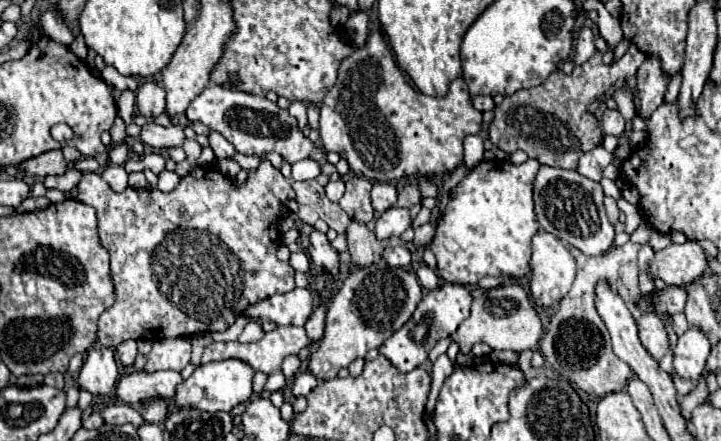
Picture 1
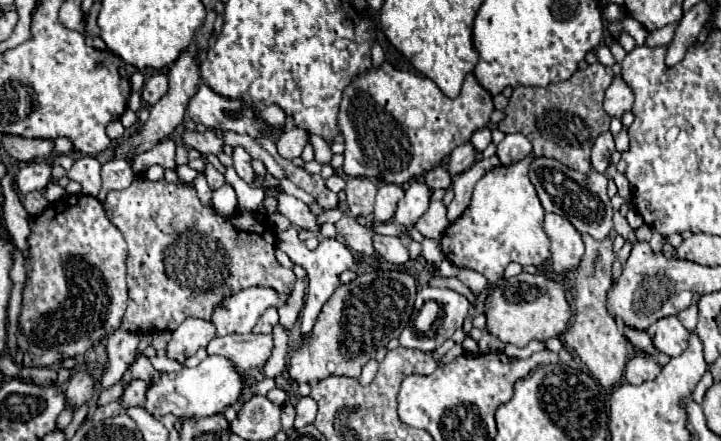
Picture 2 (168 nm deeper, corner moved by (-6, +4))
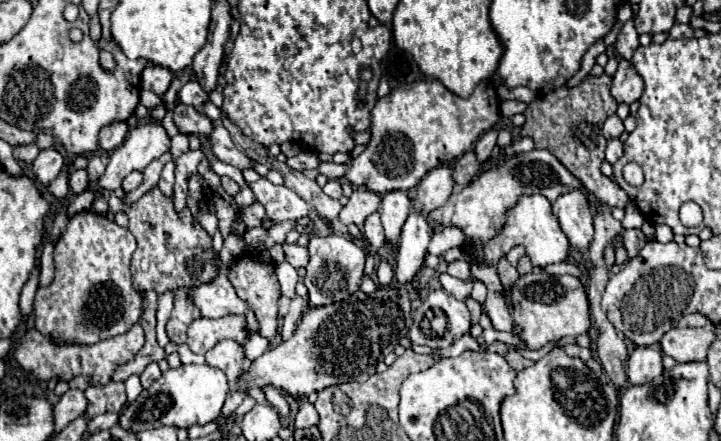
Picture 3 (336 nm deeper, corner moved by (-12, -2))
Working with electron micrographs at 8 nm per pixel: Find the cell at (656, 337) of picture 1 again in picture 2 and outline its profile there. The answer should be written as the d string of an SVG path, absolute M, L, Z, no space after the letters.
M676 316L660 318L646 332L652 338L656 350L664 352L668 356L682 354L682 350L686 350L686 346L688 346L688 338L690 338L690 332L682 326L682 322Z

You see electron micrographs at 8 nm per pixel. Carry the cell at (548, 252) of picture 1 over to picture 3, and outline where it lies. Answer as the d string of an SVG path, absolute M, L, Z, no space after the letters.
M570 192L568 196L560 196L552 204L552 212L562 228L562 232L568 236L570 246L574 246L578 252L586 252L592 244L592 210L588 208L588 200L582 192Z

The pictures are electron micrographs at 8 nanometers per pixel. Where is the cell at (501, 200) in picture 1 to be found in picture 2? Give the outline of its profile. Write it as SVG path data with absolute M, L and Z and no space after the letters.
M532 156L510 166L498 166L478 180L468 210L446 228L440 240L444 256L454 266L478 270L488 282L500 282L510 262L540 266L550 258L550 238L542 230L544 210L528 178L530 162Z

